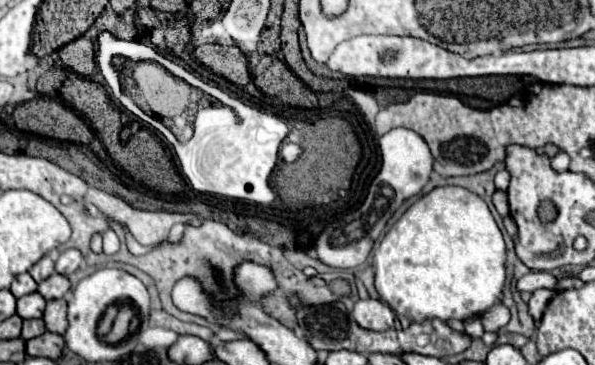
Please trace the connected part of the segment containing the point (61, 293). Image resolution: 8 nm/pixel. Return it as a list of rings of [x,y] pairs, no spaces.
[[[52,274],[50,278],[42,280],[38,284],[38,292],[46,298],[46,300],[56,300],[56,298],[64,298],[70,292],[70,280],[62,274]]]

